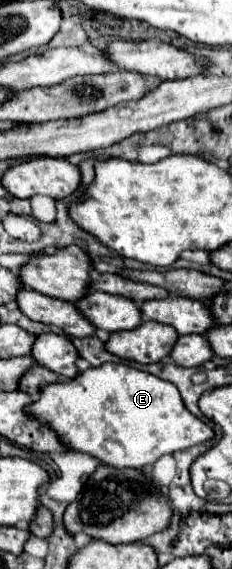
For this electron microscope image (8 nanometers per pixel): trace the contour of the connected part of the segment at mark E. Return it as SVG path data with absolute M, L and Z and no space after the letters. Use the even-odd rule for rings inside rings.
M104 363L78 373L64 383L52 383L40 391L40 399L26 407L30 417L52 425L60 441L78 453L88 453L108 467L140 469L158 457L200 445L214 437L214 431L190 415L178 389L150 373L122 363Z

